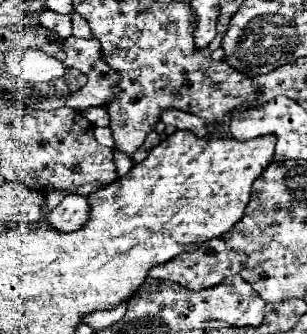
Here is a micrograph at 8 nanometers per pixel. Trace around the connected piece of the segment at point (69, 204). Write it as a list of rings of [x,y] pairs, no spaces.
[[[68,194],[50,214],[48,224],[60,232],[74,232],[78,230],[90,214],[90,206],[84,196],[80,194]]]

